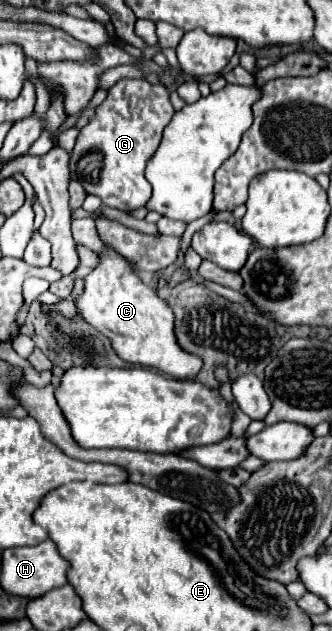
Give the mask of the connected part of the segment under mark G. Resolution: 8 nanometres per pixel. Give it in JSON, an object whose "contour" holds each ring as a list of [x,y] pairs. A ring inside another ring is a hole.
{"contour":[[[122,78],[110,90],[106,100],[96,106],[94,118],[80,128],[70,154],[70,178],[80,182],[86,192],[96,194],[110,208],[136,210],[150,200],[152,186],[144,178],[148,158],[156,152],[162,130],[174,116],[168,100],[170,92],[162,84],[150,84],[144,78]]]}

